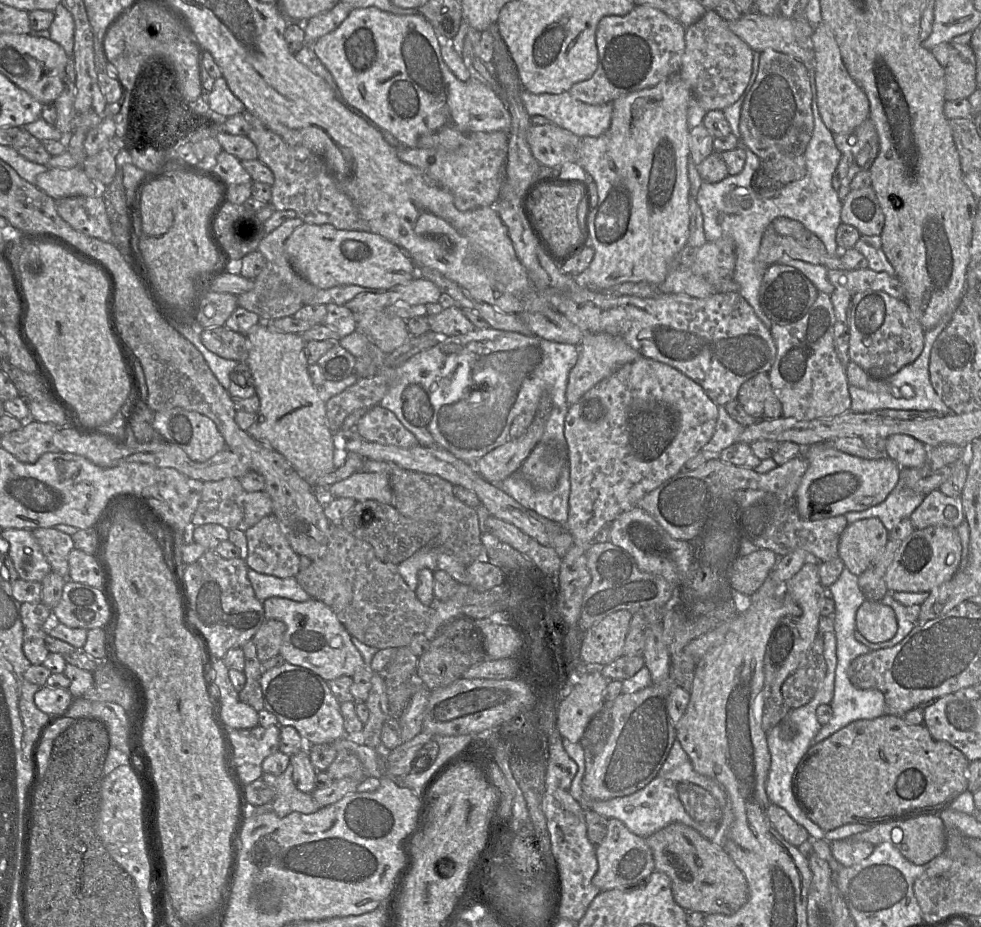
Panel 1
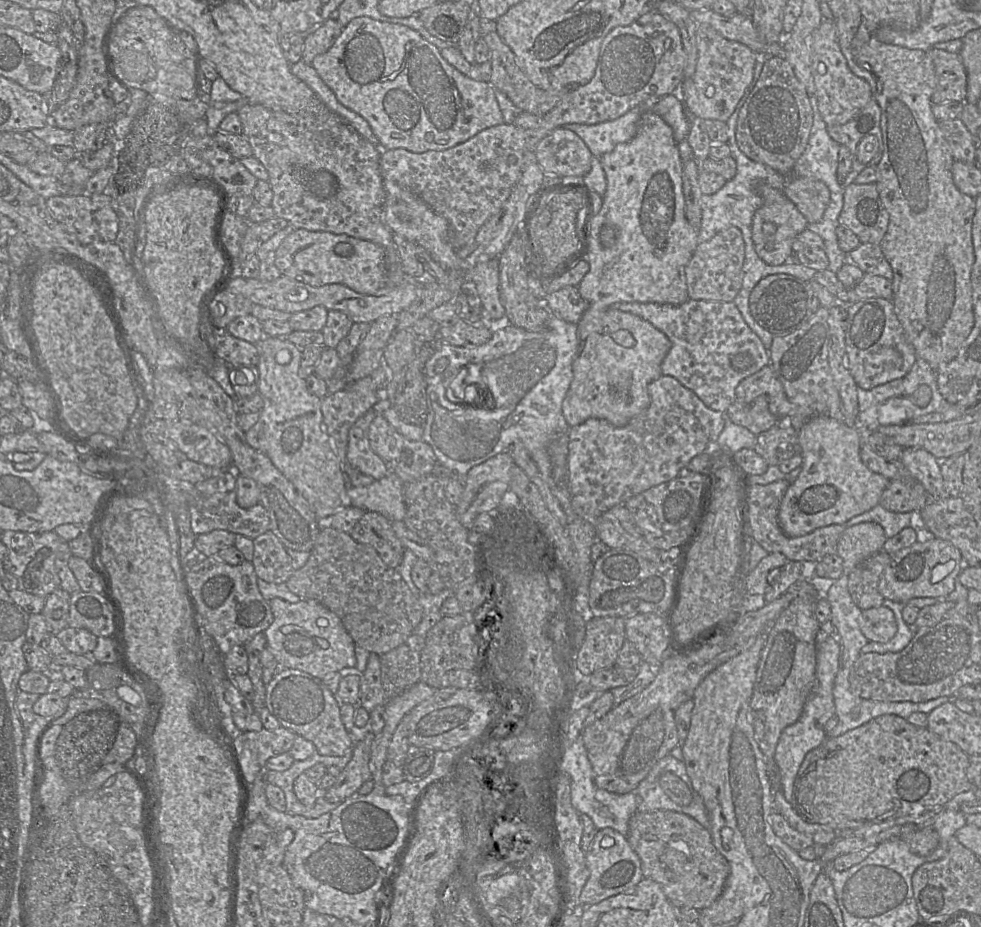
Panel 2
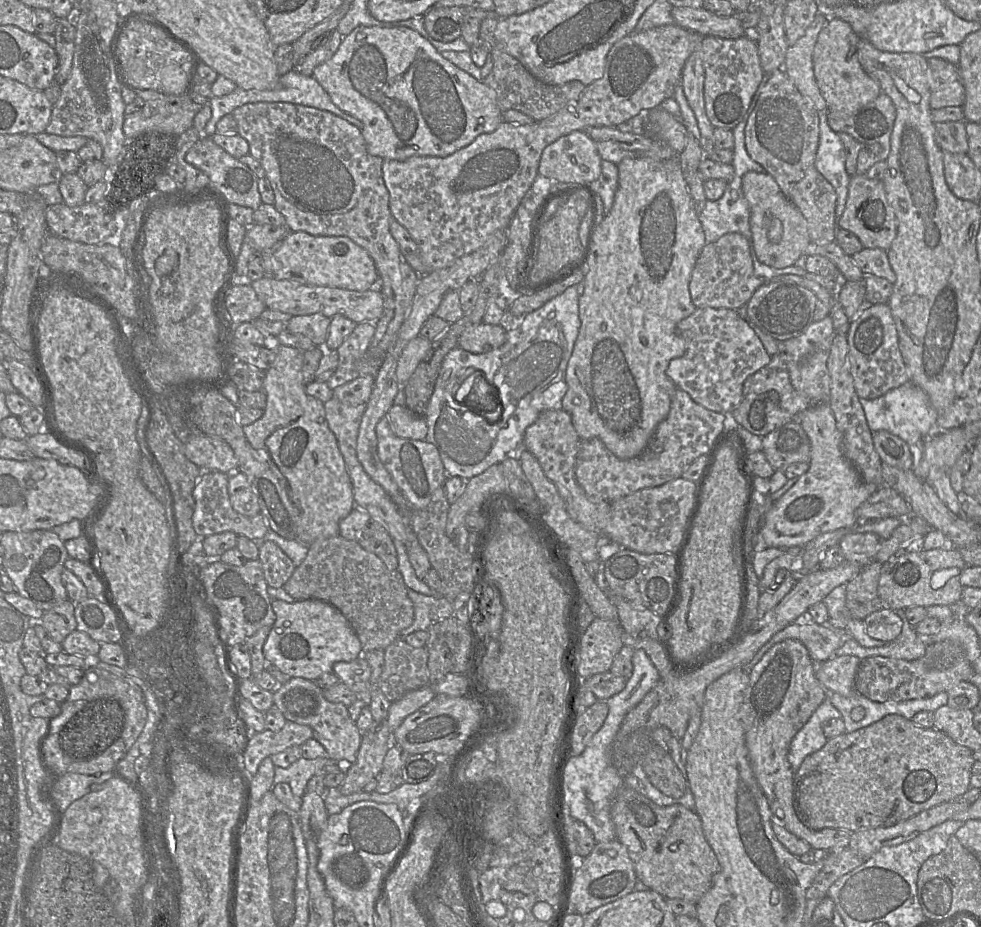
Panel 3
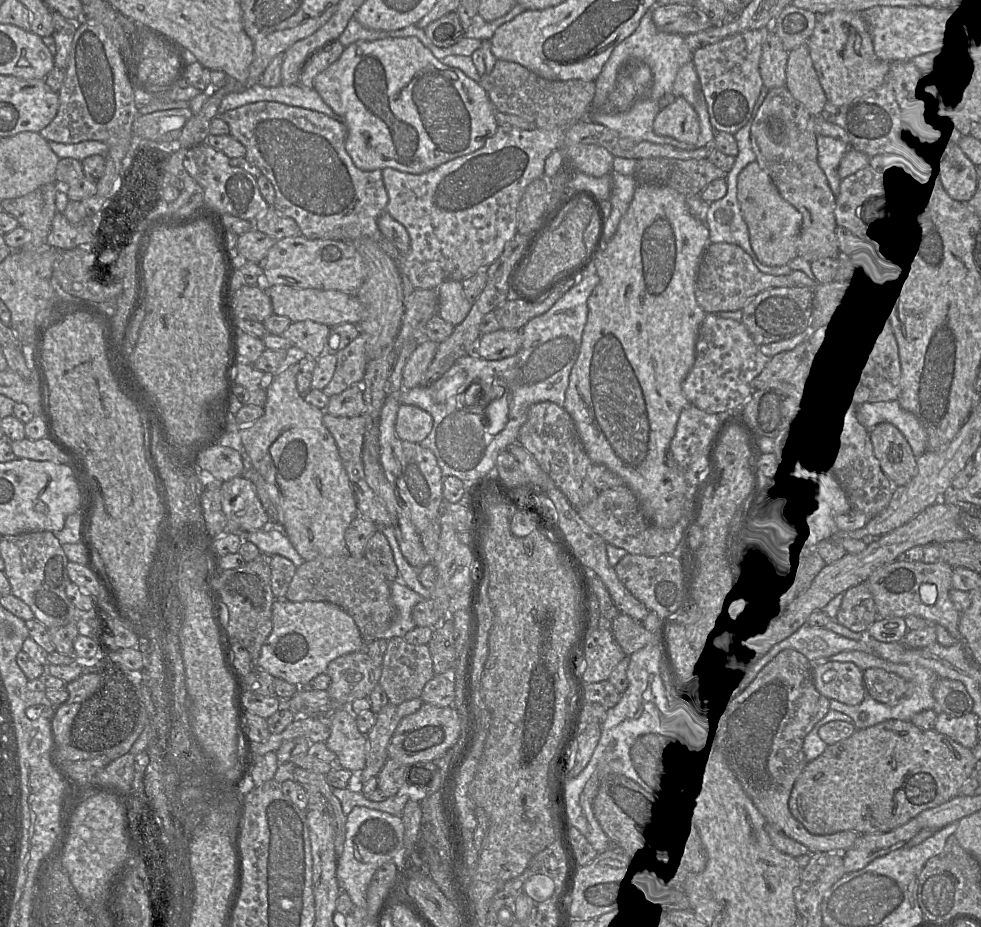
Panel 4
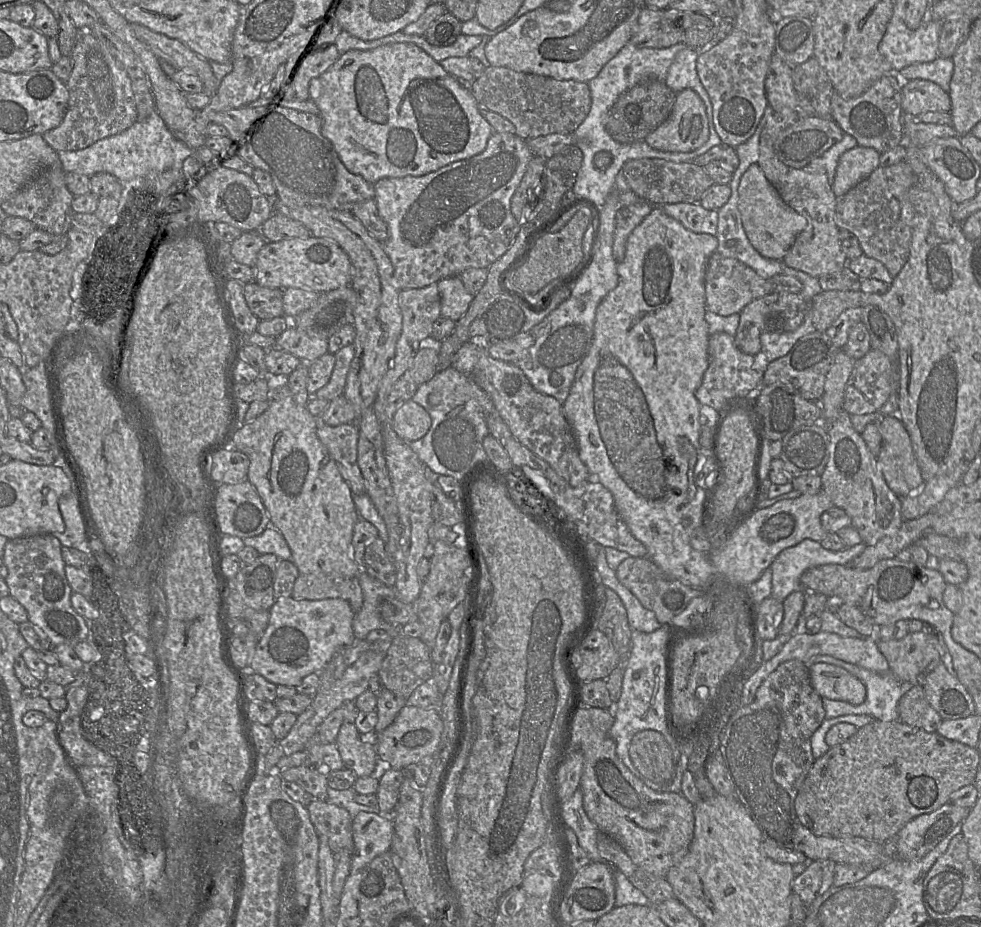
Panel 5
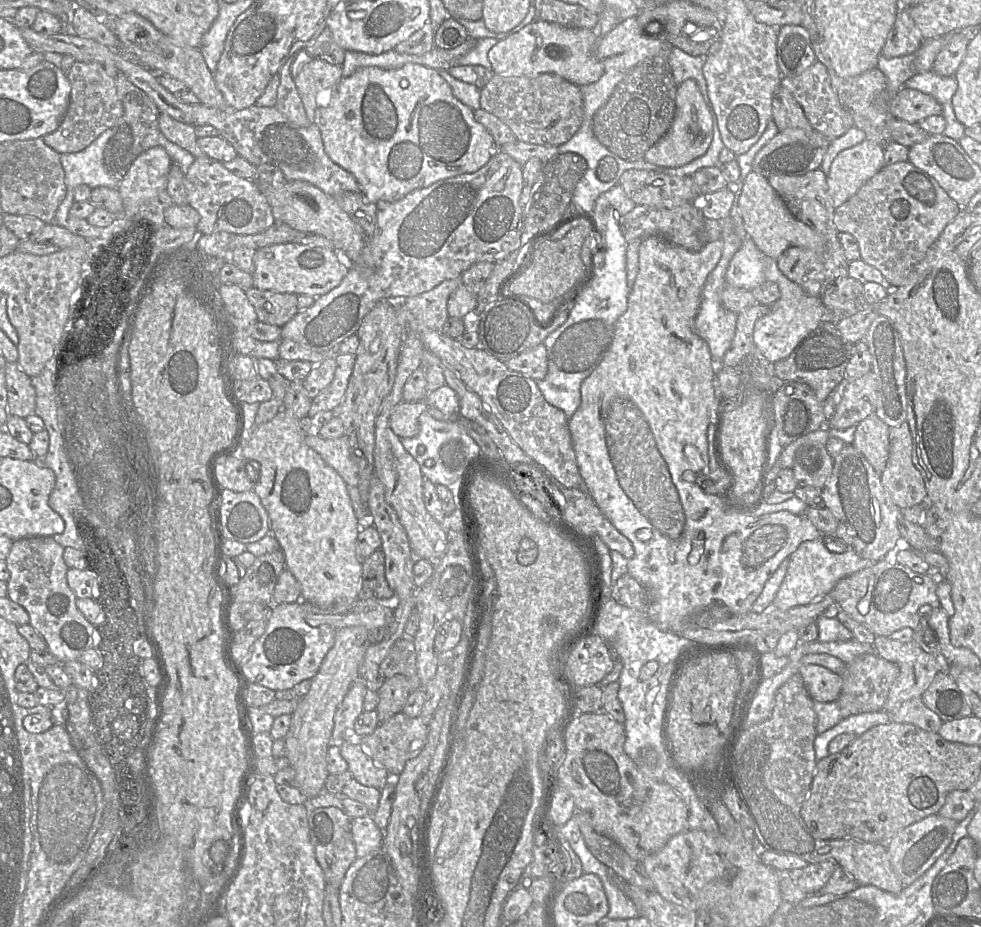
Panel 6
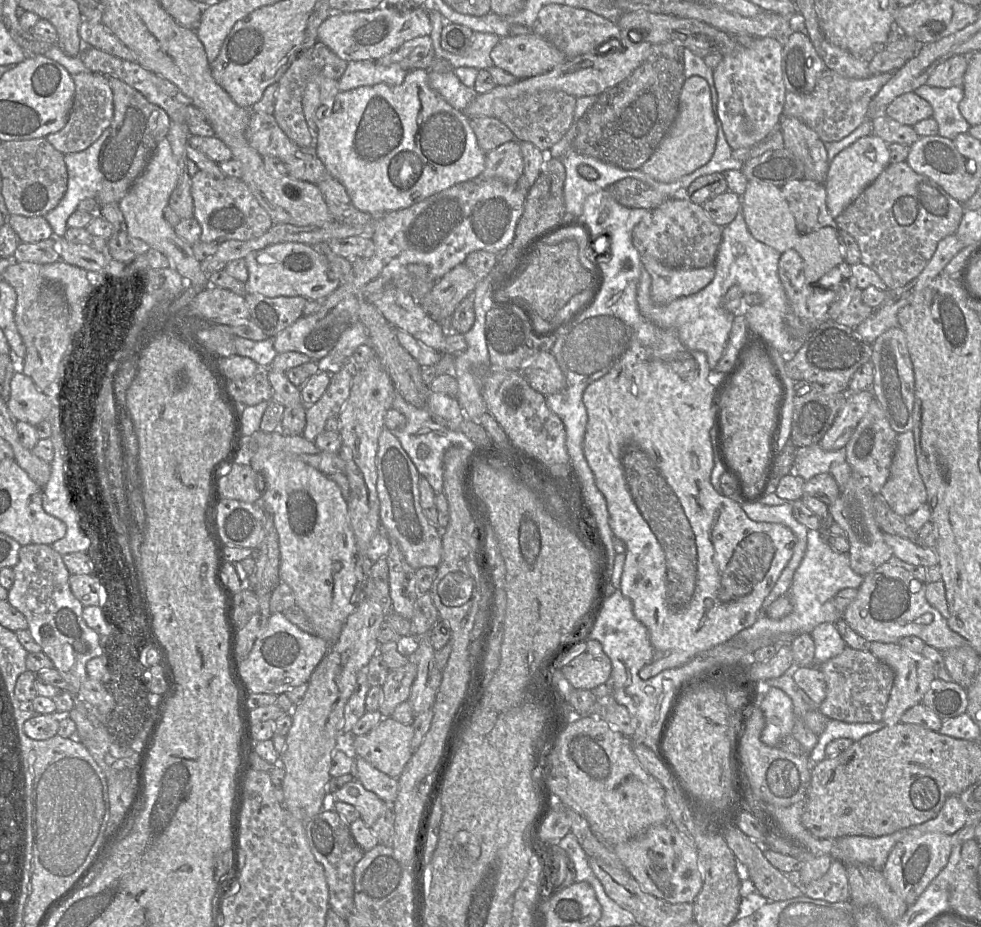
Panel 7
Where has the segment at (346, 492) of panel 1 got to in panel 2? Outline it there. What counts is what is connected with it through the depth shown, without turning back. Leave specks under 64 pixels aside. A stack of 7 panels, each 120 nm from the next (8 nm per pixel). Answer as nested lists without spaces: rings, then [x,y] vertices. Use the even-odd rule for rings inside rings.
[[[391,471],[368,486],[350,486],[346,491],[345,505],[379,512],[391,521],[403,520],[407,512],[403,484],[400,477]]]

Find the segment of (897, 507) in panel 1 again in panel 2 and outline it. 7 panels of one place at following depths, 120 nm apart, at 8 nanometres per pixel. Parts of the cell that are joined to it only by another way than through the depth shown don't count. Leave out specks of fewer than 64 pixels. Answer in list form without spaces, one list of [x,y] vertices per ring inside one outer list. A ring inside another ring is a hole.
[[[878,504],[869,511],[849,519],[845,525],[847,528],[862,522],[875,522],[882,526],[886,537],[891,538],[904,528],[913,527],[914,517],[917,513],[919,512],[896,513],[886,510]]]

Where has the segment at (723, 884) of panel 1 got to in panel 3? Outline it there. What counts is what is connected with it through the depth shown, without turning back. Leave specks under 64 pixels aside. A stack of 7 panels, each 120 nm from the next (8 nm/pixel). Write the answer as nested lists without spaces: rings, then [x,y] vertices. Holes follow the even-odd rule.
[[[627,786],[618,789],[610,810],[616,839],[628,850],[638,880],[665,899],[677,898],[696,904],[712,884],[719,862],[708,844],[698,814],[682,805],[660,806]]]

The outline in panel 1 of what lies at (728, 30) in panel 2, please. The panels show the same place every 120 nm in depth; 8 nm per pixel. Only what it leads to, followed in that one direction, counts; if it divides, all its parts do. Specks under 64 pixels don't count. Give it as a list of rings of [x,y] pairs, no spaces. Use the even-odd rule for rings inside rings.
[[[748,13],[727,22],[729,29],[756,52],[773,49],[813,65],[815,53],[810,41],[809,48],[798,44],[794,35],[794,19],[782,15]]]

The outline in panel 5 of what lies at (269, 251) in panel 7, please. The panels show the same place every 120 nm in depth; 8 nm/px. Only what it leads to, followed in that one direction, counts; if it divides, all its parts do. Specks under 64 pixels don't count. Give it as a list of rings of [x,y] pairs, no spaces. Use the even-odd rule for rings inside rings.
[[[311,235],[306,239],[291,238],[266,242],[257,256],[255,282],[268,288],[299,288],[321,294],[350,286],[352,265],[343,249],[327,238]]]

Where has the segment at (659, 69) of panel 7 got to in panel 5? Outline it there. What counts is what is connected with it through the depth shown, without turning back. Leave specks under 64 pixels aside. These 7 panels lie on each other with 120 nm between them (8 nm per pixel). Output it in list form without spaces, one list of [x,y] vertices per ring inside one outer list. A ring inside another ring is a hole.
[[[648,79],[640,82],[622,93],[610,108],[606,122],[607,133],[613,140],[622,144],[645,140],[670,116],[676,95],[665,81]]]

